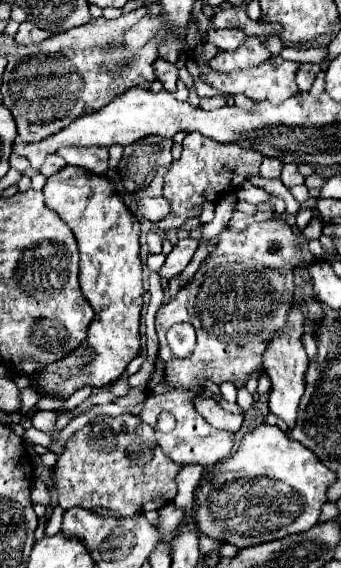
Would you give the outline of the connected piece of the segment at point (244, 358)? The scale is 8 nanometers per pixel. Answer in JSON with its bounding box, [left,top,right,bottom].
[138,219,302,467]

